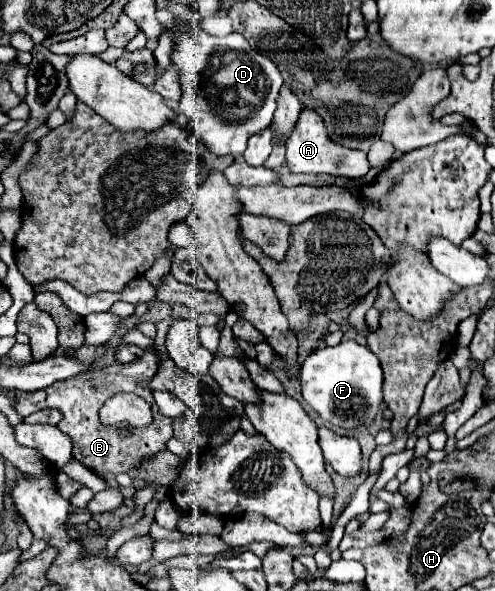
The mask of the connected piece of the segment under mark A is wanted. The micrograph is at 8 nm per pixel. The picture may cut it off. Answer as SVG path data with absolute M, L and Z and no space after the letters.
M302 110L300 118L292 130L292 136L286 142L286 164L294 174L302 174L302 172L320 174L322 172L322 174L344 176L344 178L362 178L370 170L370 162L364 152L342 148L342 146L330 142L330 138L326 138L324 122L314 110Z

